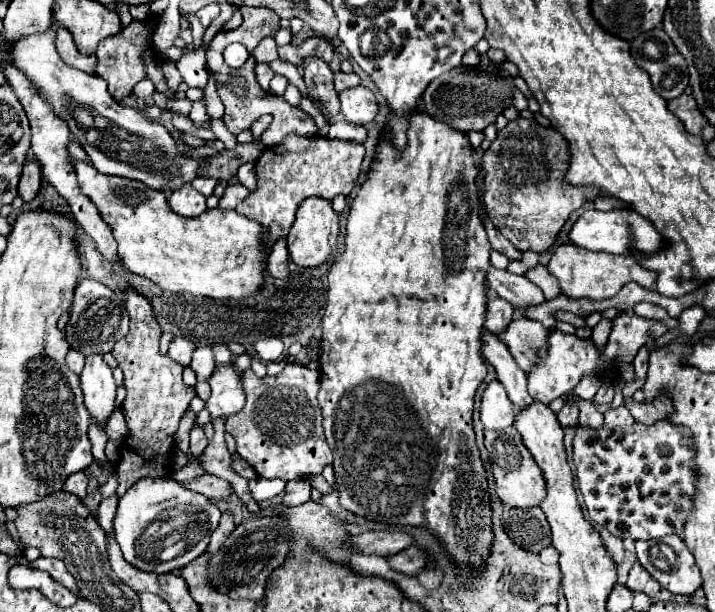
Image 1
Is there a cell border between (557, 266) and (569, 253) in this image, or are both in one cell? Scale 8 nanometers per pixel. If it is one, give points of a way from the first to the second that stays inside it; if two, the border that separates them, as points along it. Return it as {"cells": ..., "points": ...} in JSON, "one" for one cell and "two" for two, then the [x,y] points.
{"cells":"one","points":[[556,265]]}

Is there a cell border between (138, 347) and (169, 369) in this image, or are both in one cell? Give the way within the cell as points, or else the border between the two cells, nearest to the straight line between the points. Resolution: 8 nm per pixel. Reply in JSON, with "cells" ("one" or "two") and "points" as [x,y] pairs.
{"cells":"one","points":[[152,359]]}

